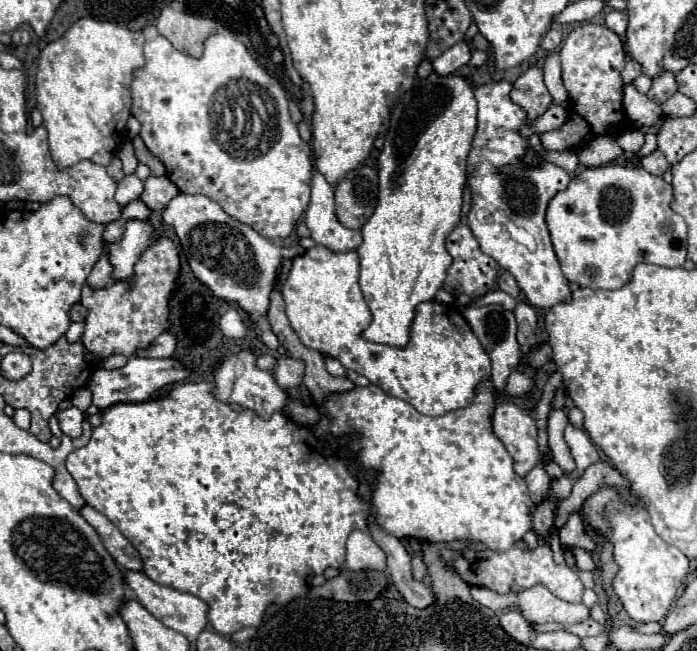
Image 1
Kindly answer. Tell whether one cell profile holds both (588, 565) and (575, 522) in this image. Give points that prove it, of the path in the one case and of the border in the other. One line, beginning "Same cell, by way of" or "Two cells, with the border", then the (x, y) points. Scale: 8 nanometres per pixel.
Two cells, with the border (576, 569), (576, 556), (574, 555), (574, 551), (580, 548), (591, 554)

